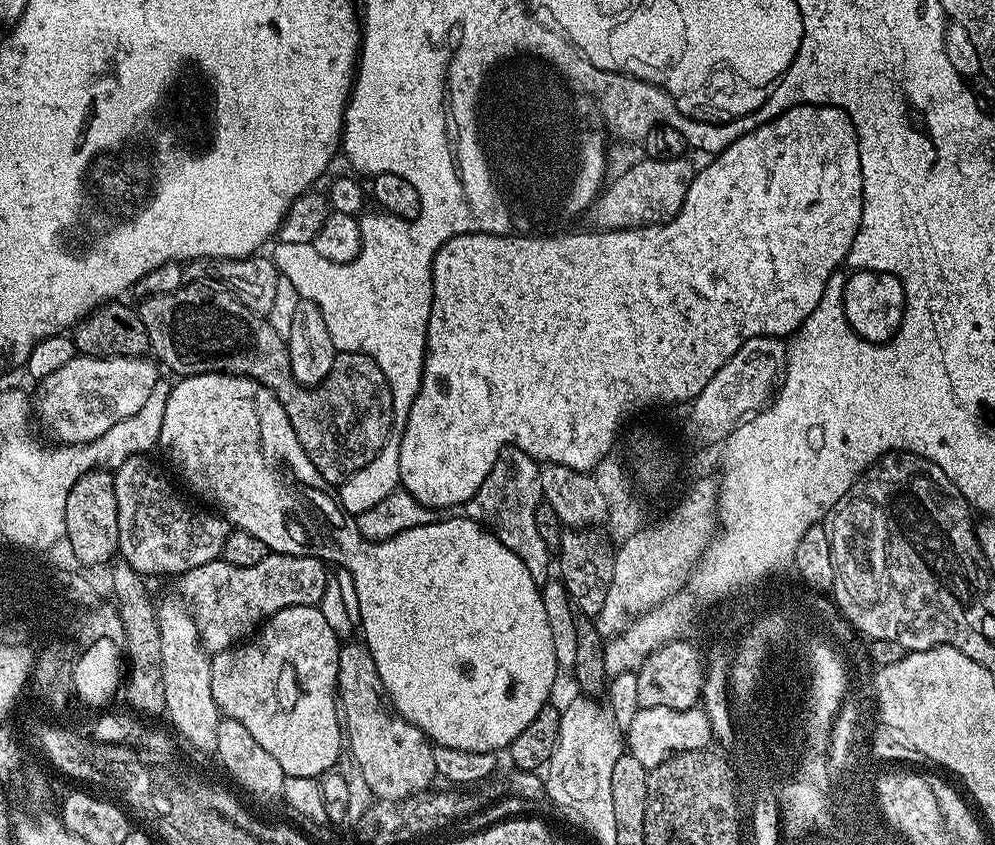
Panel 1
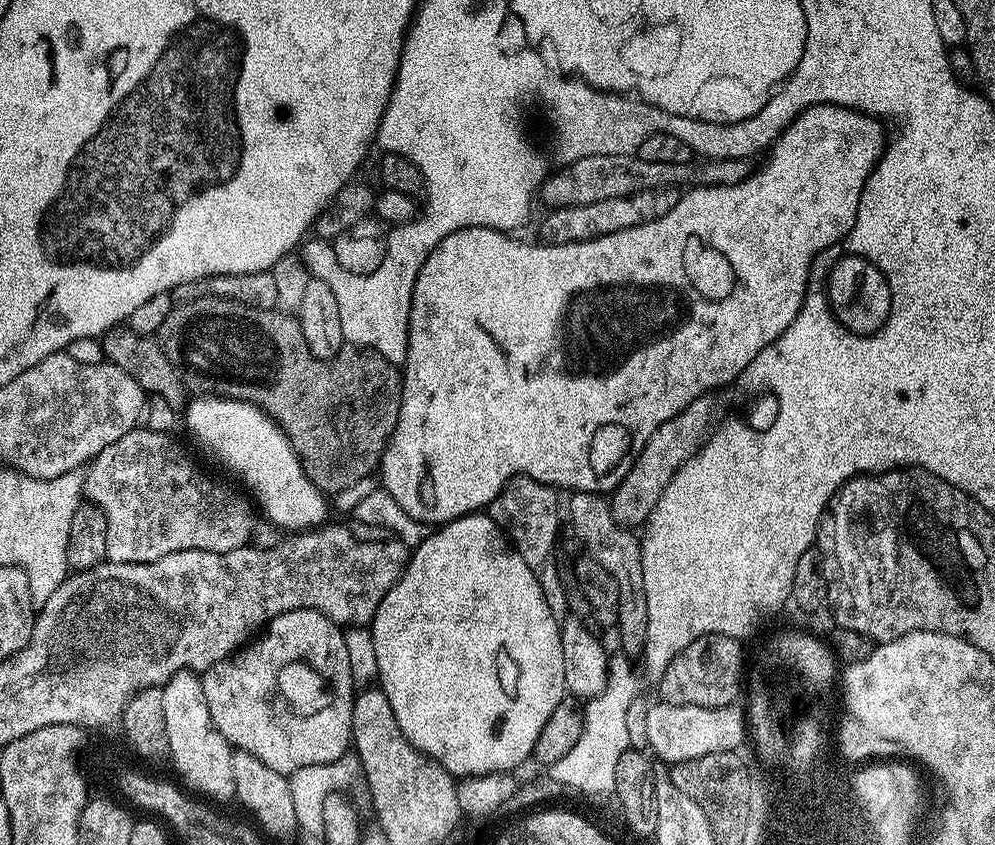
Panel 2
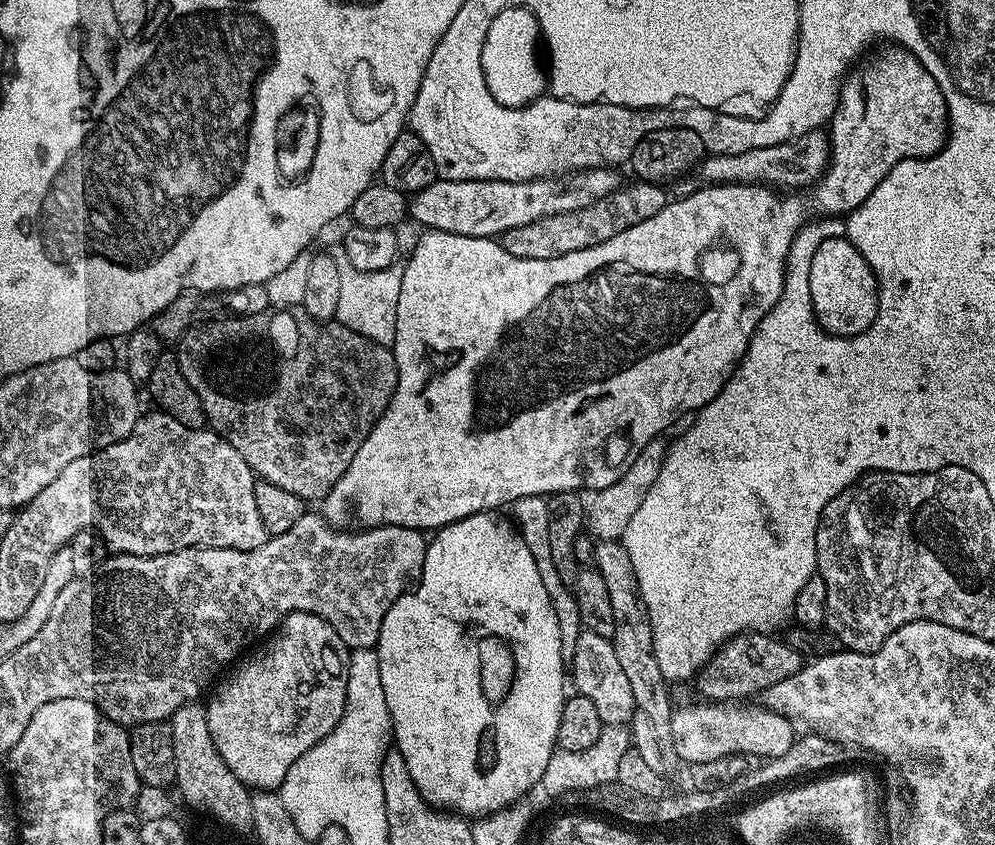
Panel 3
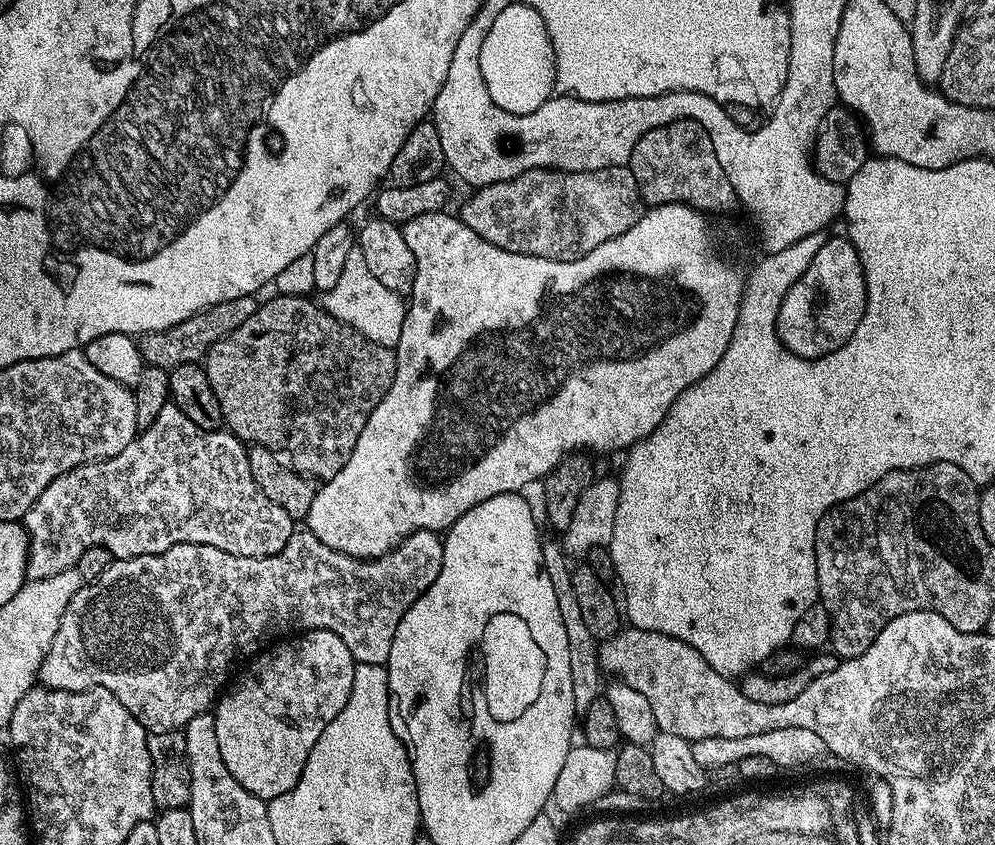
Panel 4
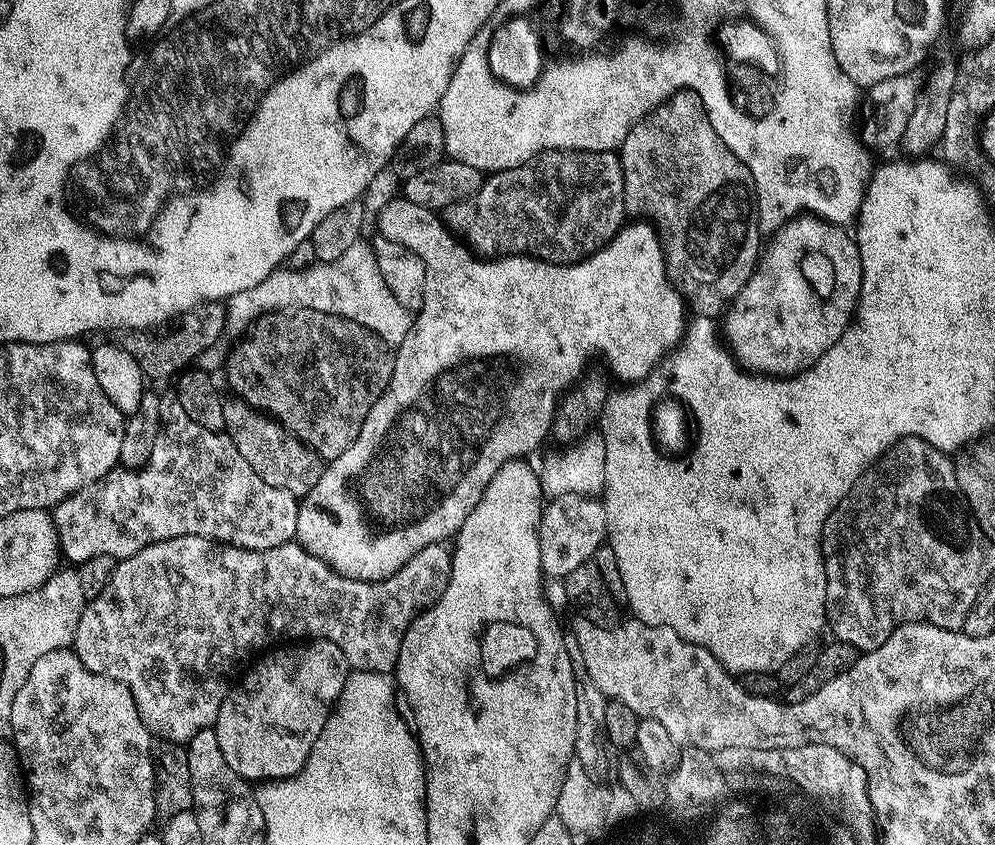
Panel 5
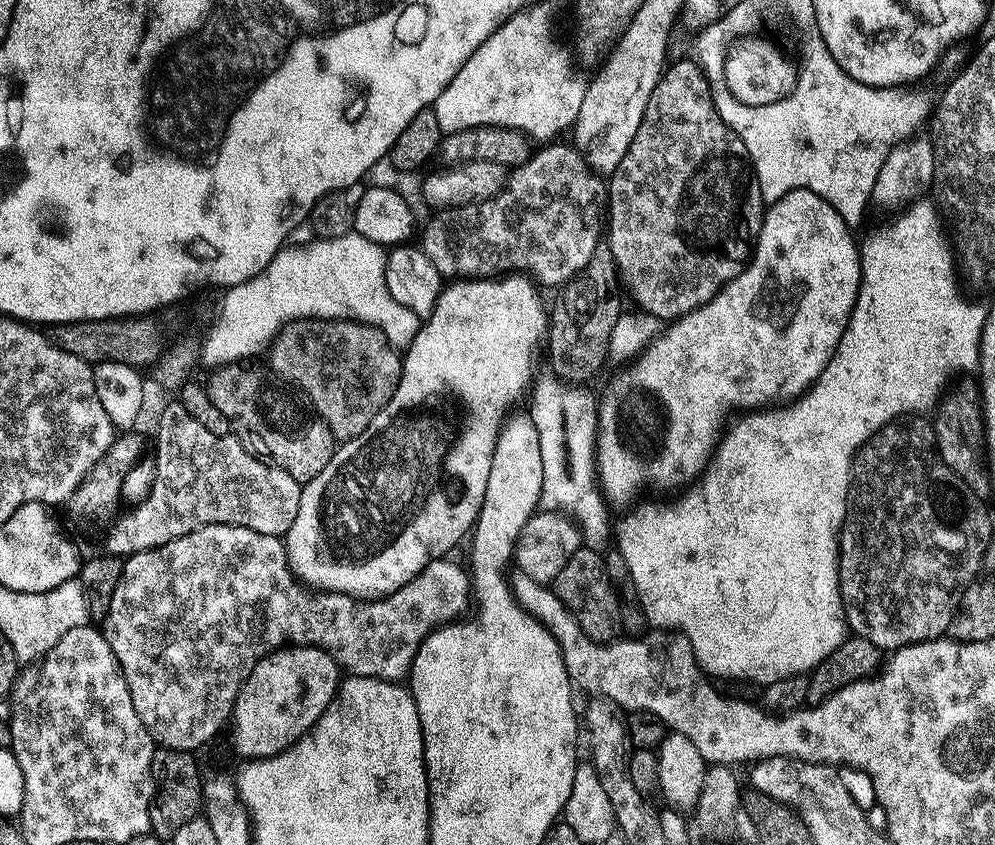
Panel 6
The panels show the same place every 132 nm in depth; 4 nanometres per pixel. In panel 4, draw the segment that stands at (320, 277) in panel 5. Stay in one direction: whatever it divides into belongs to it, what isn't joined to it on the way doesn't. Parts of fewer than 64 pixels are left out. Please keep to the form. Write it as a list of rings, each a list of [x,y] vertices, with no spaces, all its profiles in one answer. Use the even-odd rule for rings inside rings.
[[[354,250],[346,258],[338,282],[334,282],[329,292],[323,293],[322,306],[331,316],[370,338],[370,342],[378,342],[378,346],[395,349],[398,338],[402,338],[405,301],[394,294],[394,290],[386,290],[386,286],[370,274],[370,266],[366,266],[366,258],[362,258],[359,250]]]

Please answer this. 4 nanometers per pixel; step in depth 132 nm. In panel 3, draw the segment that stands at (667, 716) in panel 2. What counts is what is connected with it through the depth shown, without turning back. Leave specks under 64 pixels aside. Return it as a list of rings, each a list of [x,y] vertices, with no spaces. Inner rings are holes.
[[[748,702],[699,703],[688,704],[685,708],[677,707],[666,721],[672,748],[678,759],[685,760],[685,765],[710,762],[713,758],[723,756],[782,756],[790,750],[798,737],[798,732],[792,729],[795,728],[793,721],[769,708],[751,708],[751,703]]]

